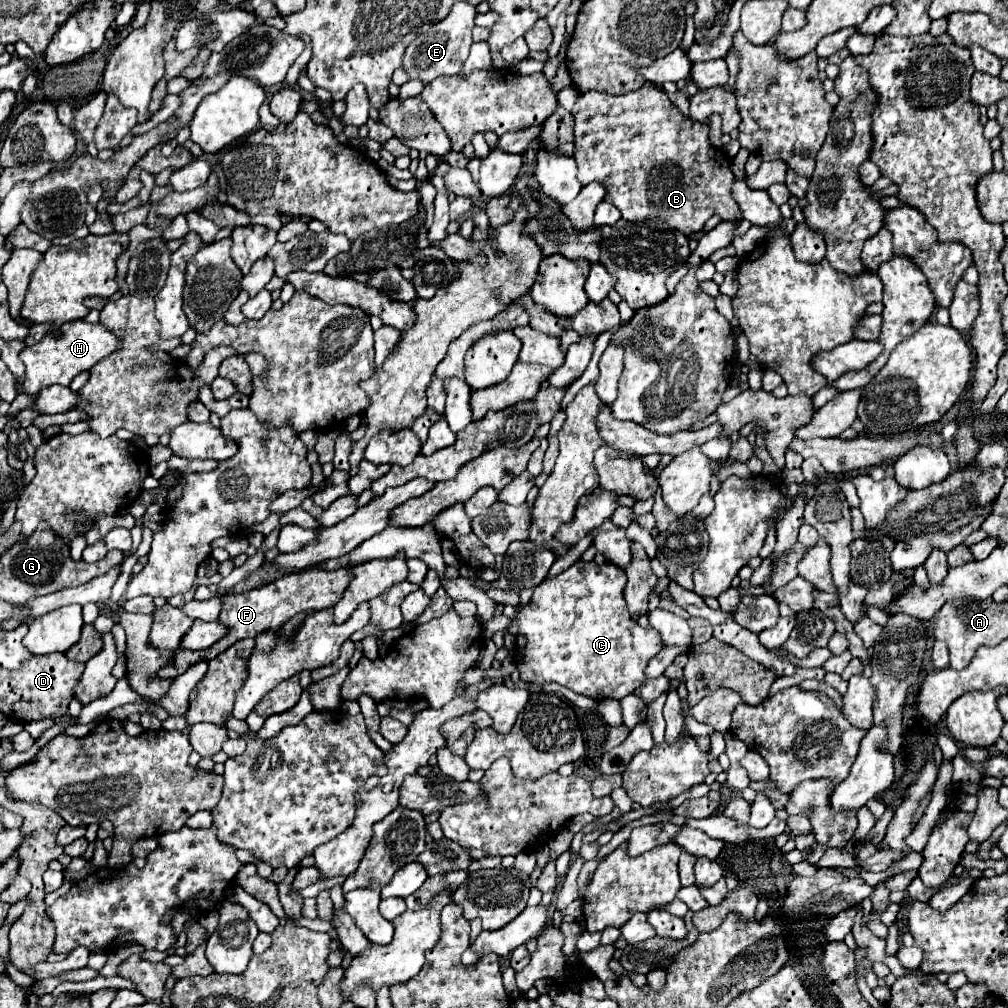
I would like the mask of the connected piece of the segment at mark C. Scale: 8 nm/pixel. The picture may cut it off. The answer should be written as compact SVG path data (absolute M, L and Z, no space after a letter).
M578 560L568 570L554 578L544 580L544 584L534 588L532 600L518 612L518 636L516 636L516 666L520 670L520 680L542 684L558 682L578 694L590 696L594 700L604 698L624 698L646 682L644 668L648 662L664 648L658 632L636 628L624 600L626 574L614 564L598 566L594 560Z

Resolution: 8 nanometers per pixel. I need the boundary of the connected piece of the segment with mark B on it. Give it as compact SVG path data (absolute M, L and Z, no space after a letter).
M646 84L644 88L622 96L596 90L584 92L574 104L572 116L576 118L574 160L578 164L578 180L582 184L588 184L592 180L606 184L606 200L622 212L624 220L662 220L672 228L680 230L682 234L690 236L694 232L700 232L710 216L718 214L724 220L732 220L738 212L738 204L732 198L734 174L728 154L720 148L714 148L708 140L710 128L704 122L694 122L692 118L684 116L668 100L662 88Z

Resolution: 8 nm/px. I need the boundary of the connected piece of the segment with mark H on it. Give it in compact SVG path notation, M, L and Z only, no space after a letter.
M74 320L62 326L62 336L54 338L50 332L34 346L24 348L20 352L20 360L26 366L24 378L22 378L22 392L36 396L42 388L48 388L52 384L70 386L74 376L80 372L90 370L94 364L98 364L102 358L112 354L118 348L118 338L110 334L102 324L88 324L84 320Z

